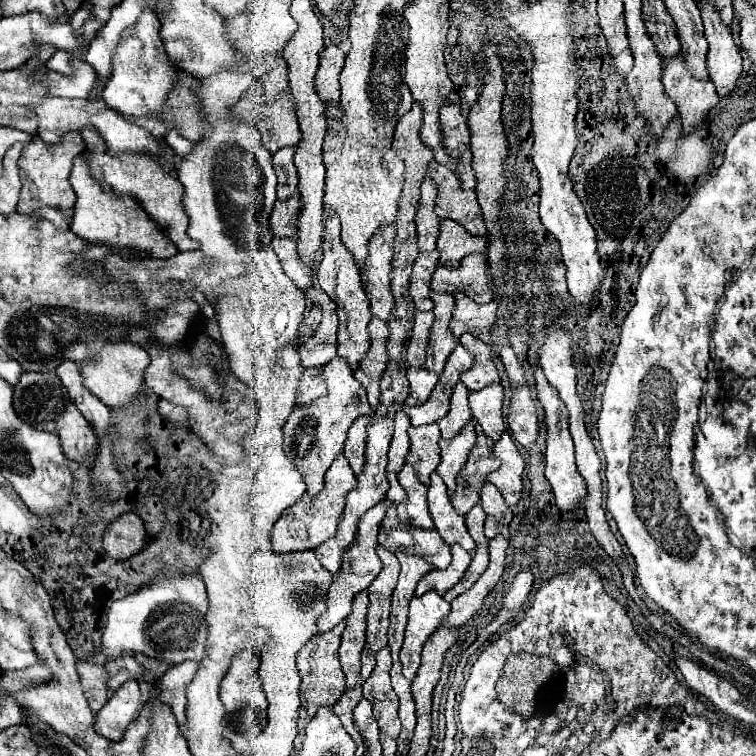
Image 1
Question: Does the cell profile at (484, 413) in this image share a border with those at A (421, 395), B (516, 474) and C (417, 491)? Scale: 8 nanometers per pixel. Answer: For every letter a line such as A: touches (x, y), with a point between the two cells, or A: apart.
A: apart
B: touches (501, 436)
C: apart

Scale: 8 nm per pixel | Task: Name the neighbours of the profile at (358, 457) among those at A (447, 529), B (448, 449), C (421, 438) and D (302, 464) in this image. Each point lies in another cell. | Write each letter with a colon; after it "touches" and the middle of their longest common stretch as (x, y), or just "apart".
A: apart
B: apart
C: apart
D: touches (350, 427)

